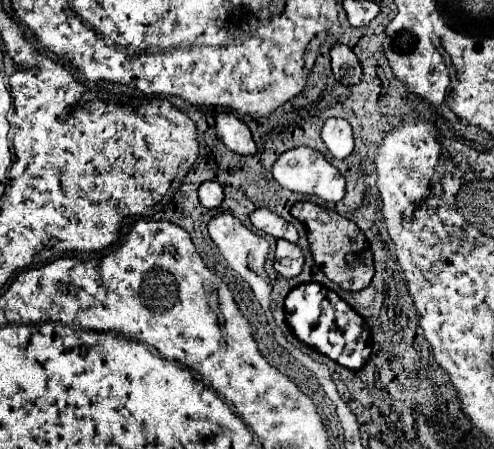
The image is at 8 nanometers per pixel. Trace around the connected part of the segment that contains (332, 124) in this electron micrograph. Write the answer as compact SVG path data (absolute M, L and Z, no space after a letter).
M330 118L322 128L322 140L334 158L346 158L354 150L352 126L344 118Z

